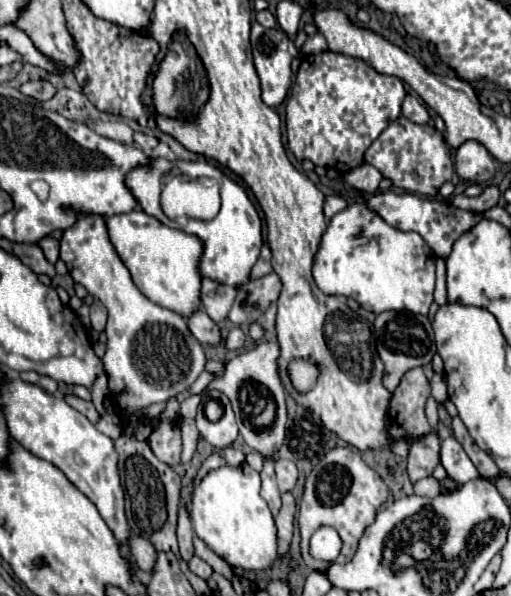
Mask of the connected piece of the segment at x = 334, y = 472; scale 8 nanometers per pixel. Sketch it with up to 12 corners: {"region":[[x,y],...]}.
{"region":[[348,447],[328,451],[306,477],[298,527],[310,569],[312,533],[340,533],[348,563],[388,499],[386,483]]}

